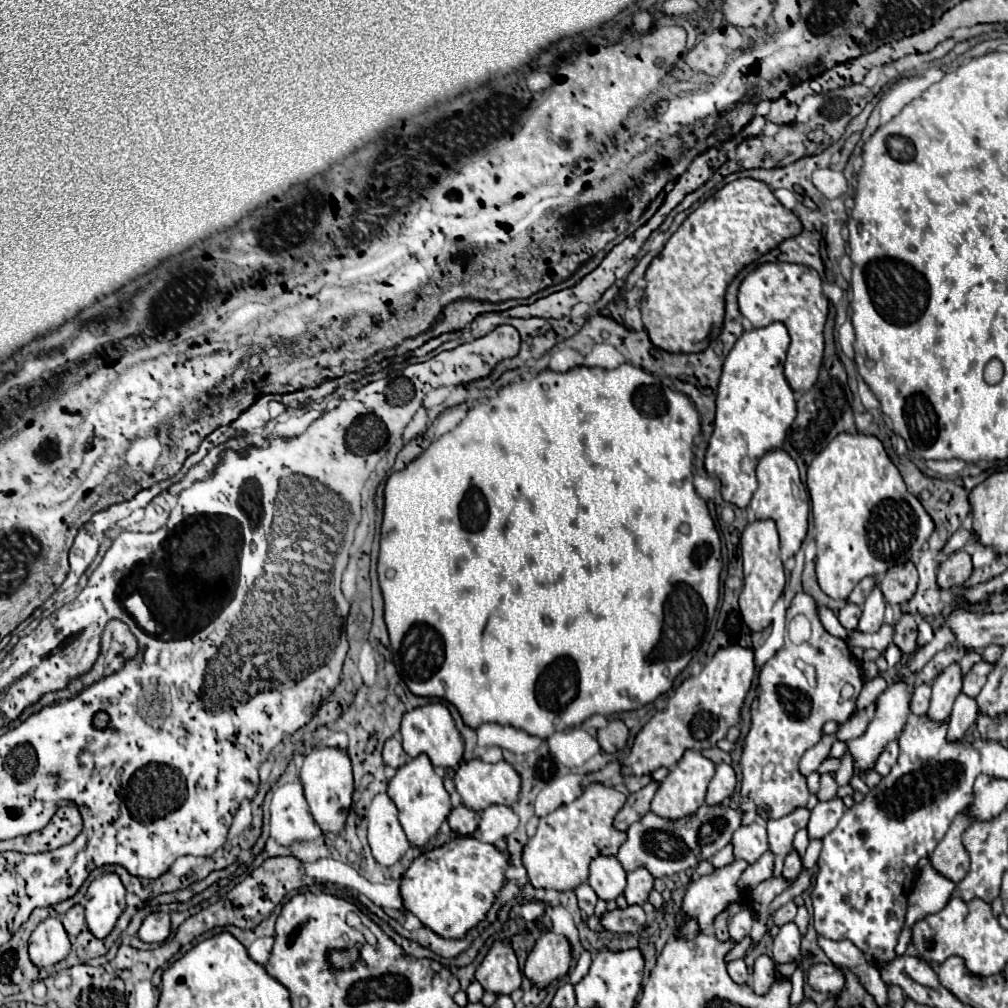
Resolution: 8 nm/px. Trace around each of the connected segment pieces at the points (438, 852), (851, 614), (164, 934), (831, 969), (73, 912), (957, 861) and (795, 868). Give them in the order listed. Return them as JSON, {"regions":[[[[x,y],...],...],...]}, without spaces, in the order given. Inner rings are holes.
{"regions":[[[[474,836],[454,838],[448,844],[414,858],[400,878],[404,908],[438,936],[462,938],[472,926],[484,920],[504,884],[504,870],[508,864],[510,856],[496,850],[492,844],[476,840]]],[[[846,604],[844,608],[840,608],[840,612],[838,612],[838,620],[840,620],[840,624],[846,628],[846,630],[854,630],[856,626],[858,626],[858,618],[860,618],[860,614],[862,614],[862,608],[860,606],[856,606],[856,604]]],[[[152,912],[144,918],[138,938],[142,942],[164,942],[170,934],[170,914],[168,912]]],[[[812,964],[806,972],[808,984],[818,992],[836,994],[844,986],[844,976],[834,964]]],[[[76,904],[76,906],[72,906],[64,916],[62,916],[62,924],[64,924],[64,928],[66,928],[66,932],[70,934],[70,936],[76,936],[76,934],[80,934],[82,932],[82,928],[84,928],[84,908],[80,906],[80,904]]],[[[958,814],[932,854],[932,866],[954,882],[960,882],[966,876],[966,870],[970,870],[970,854],[966,854],[966,848],[962,846],[962,834],[970,824],[966,814]]],[[[792,850],[786,856],[786,860],[784,860],[784,872],[782,872],[782,876],[784,878],[796,878],[800,872],[802,872],[802,858],[800,858],[800,854],[796,850]]]]}

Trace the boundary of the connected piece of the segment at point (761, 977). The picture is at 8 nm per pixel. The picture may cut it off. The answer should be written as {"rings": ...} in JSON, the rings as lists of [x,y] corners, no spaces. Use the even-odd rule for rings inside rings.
{"rings":[[[762,954],[760,958],[756,958],[754,968],[752,968],[752,988],[756,994],[764,994],[768,992],[774,980],[776,980],[774,960],[768,954]]]}

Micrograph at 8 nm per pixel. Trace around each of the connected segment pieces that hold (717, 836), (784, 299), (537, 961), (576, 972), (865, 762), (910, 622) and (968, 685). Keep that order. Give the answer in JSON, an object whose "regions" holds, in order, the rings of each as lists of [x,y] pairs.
{"regions":[[[[702,804],[692,816],[680,820],[668,820],[656,816],[654,812],[646,812],[638,822],[628,828],[628,840],[620,846],[616,858],[622,862],[626,872],[638,866],[646,866],[654,878],[672,876],[676,872],[694,868],[700,860],[708,860],[720,848],[724,848],[730,842],[734,830],[742,824],[742,814],[742,810],[724,808],[720,804]]],[[[766,262],[754,268],[738,290],[740,312],[754,328],[782,322],[790,332],[790,346],[784,362],[784,376],[792,390],[806,392],[818,380],[824,354],[824,326],[828,316],[828,298],[822,292],[820,276],[814,268],[790,262]]],[[[544,930],[528,954],[524,974],[538,986],[548,986],[554,978],[562,978],[572,960],[572,948],[566,936]]],[[[584,950],[580,955],[577,966],[569,975],[569,982],[573,985],[577,984],[588,973],[591,962],[590,952]]],[[[894,682],[892,686],[888,686],[876,700],[876,714],[874,720],[870,722],[870,726],[866,728],[866,732],[860,738],[854,738],[852,742],[848,742],[848,750],[854,756],[854,770],[866,770],[866,768],[874,768],[874,762],[878,758],[878,754],[884,750],[884,746],[890,740],[896,740],[904,728],[904,722],[910,714],[910,696],[906,692],[906,684],[904,682]]],[[[902,614],[900,620],[898,620],[898,624],[894,626],[894,630],[896,630],[898,636],[904,636],[904,634],[908,634],[908,632],[914,632],[916,628],[918,628],[918,626],[916,626],[914,614]]],[[[978,662],[978,664],[974,664],[974,666],[970,668],[970,672],[964,676],[964,688],[962,688],[962,692],[964,692],[966,696],[970,696],[970,698],[976,698],[978,692],[982,690],[982,686],[984,686],[990,670],[992,670],[992,664],[988,664],[988,662]]]]}

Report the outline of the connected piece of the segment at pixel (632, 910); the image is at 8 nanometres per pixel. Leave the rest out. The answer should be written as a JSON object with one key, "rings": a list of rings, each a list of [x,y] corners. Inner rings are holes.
{"rings":[[[626,906],[614,908],[612,912],[604,912],[600,916],[600,924],[610,932],[636,932],[646,922],[646,914],[642,906]]]}

